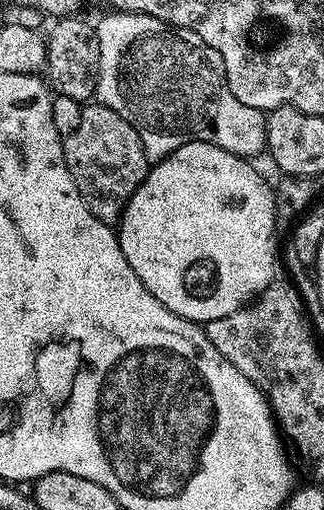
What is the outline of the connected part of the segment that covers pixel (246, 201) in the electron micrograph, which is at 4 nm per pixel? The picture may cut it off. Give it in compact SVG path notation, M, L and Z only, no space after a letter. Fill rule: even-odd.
M189 141L176 151L172 151L168 156L155 160L149 166L146 178L136 187L132 199L124 207L121 217L116 222L116 232L120 251L124 251L124 259L128 259L128 267L136 271L140 283L152 291L168 311L180 315L189 321L205 323L212 319L220 319L224 315L232 315L232 311L241 309L244 305L249 305L259 293L263 293L266 288L276 279L274 268L278 265L278 241L274 227L274 190L271 182L266 182L256 170L251 162L245 157L237 157L232 151L228 151L219 145L213 145L211 141Z

